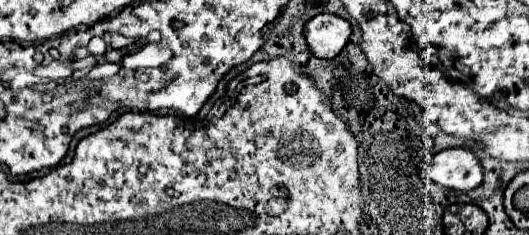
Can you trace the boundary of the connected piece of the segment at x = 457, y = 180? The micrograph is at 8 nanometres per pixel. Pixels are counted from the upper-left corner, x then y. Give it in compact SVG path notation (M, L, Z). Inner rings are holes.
M444 149L428 161L428 179L444 189L470 191L482 183L482 167L468 149Z

